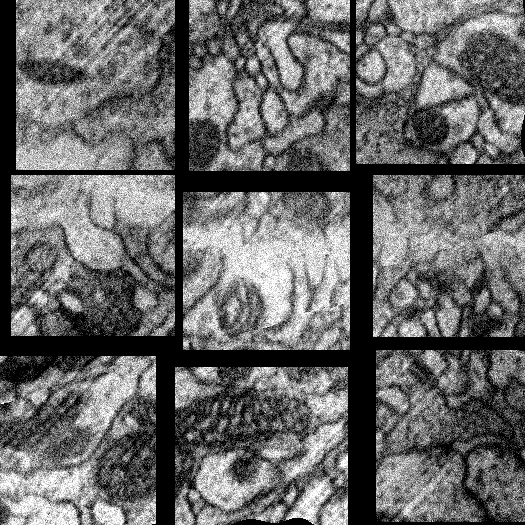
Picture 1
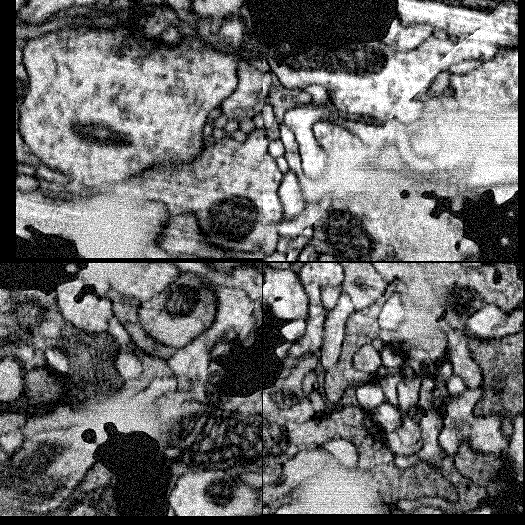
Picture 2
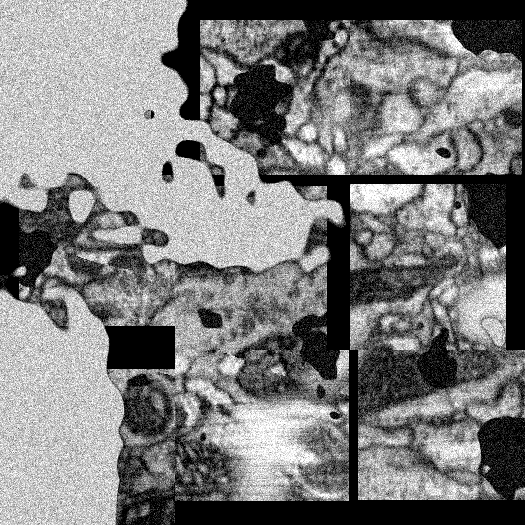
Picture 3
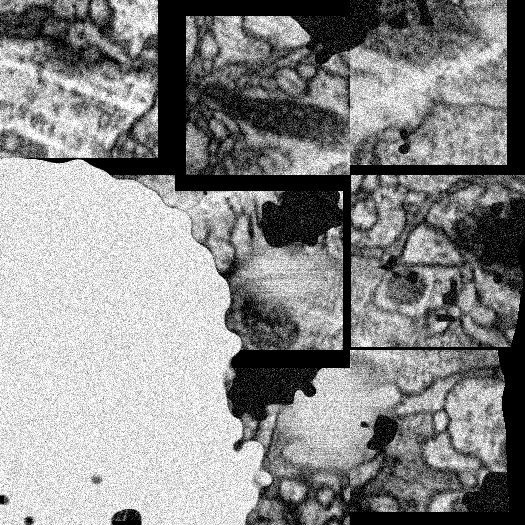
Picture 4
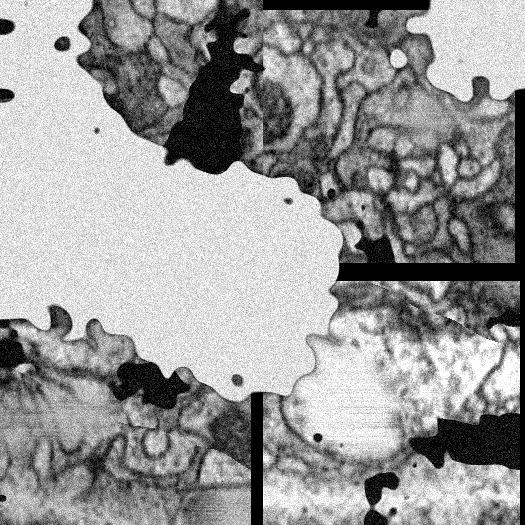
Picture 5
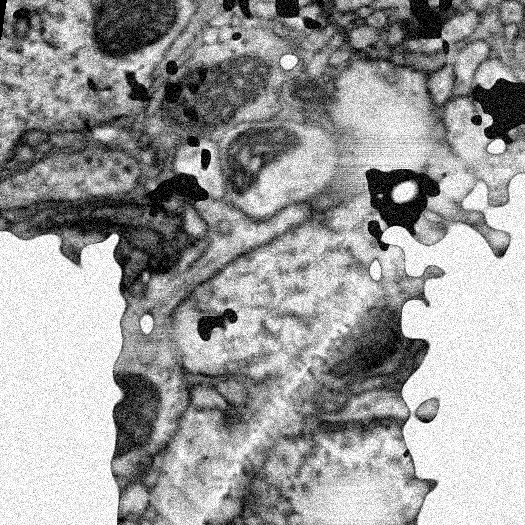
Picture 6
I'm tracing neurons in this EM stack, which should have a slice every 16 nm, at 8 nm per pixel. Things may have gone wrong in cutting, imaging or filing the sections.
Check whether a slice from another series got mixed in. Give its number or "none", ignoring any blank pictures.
6

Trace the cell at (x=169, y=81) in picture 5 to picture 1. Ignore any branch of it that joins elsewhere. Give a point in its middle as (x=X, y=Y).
(x=143, y=300)

